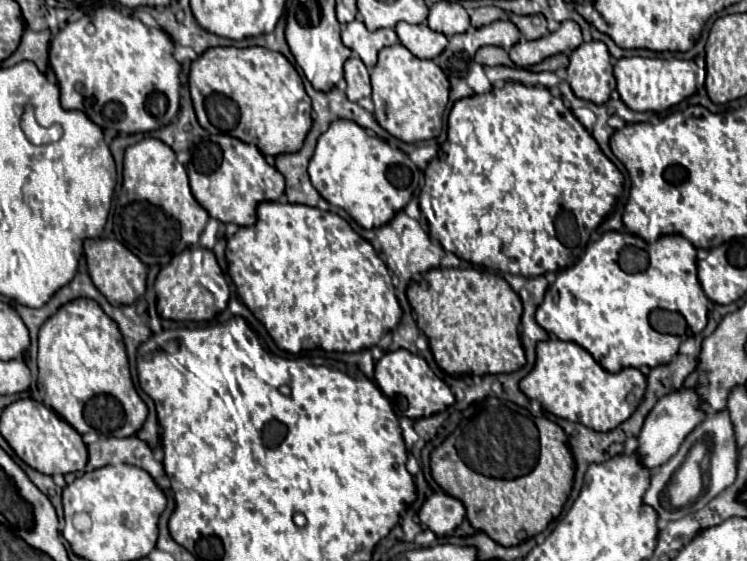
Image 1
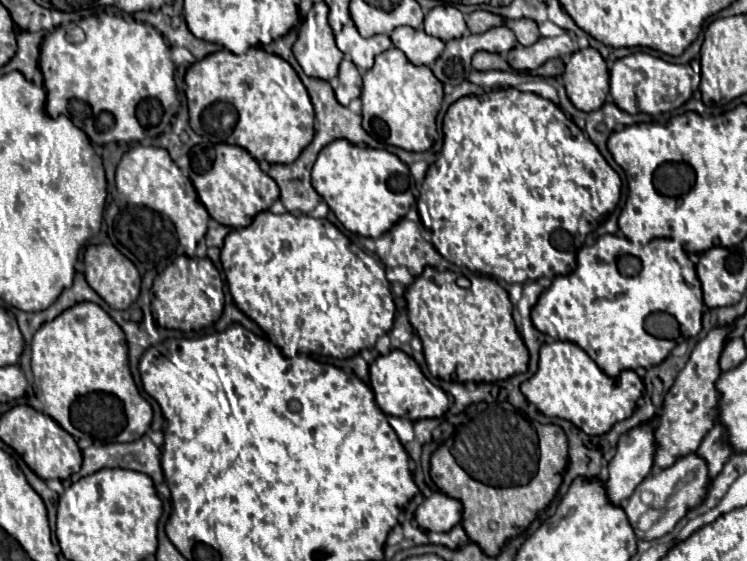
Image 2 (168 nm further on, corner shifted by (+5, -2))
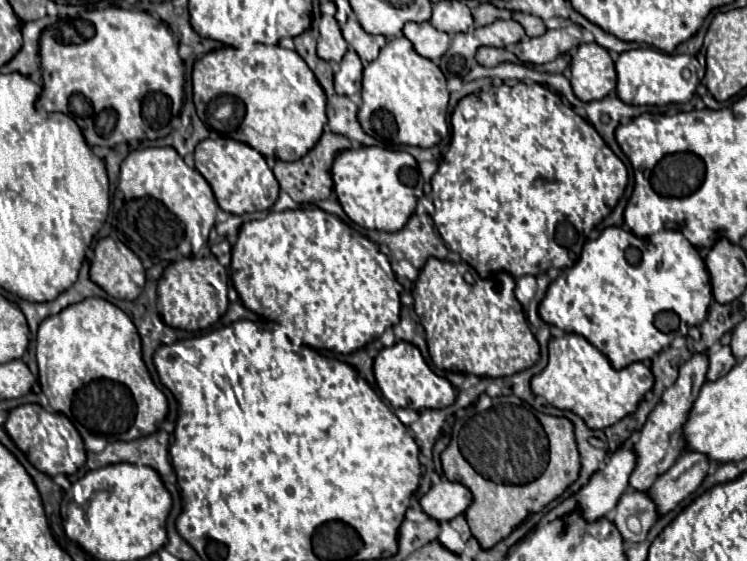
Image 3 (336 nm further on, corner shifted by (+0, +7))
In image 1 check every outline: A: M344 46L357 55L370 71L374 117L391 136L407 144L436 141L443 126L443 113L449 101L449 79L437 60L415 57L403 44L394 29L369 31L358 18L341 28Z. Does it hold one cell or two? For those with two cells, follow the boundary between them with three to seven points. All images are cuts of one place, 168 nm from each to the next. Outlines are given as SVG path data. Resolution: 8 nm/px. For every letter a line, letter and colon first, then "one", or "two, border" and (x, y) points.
A: two, border (398, 42), (385, 46), (379, 52), (376, 64), (370, 71)

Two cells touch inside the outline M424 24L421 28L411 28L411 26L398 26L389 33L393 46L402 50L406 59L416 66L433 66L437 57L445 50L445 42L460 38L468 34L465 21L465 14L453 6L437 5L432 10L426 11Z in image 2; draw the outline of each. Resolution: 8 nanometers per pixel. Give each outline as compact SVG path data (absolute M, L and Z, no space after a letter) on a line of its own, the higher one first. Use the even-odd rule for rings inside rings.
M437 5L426 11L423 29L426 34L449 42L468 34L465 14L453 6Z
M398 26L389 36L393 46L402 50L406 59L416 66L433 66L445 50L443 40L426 34L423 27Z

